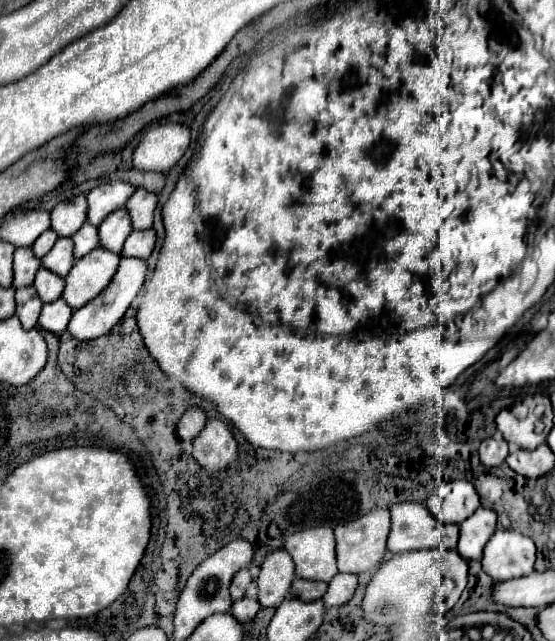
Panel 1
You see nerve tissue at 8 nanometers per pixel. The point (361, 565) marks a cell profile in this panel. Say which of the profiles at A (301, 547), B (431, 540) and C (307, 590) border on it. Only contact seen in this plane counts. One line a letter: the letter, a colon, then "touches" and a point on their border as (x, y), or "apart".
A: touches (334, 550)
B: touches (390, 522)
C: apart

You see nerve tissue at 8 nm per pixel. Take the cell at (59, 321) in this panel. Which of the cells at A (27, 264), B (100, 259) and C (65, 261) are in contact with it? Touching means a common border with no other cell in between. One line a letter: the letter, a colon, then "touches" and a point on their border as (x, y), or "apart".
A: apart
B: touches (67, 303)
C: apart

